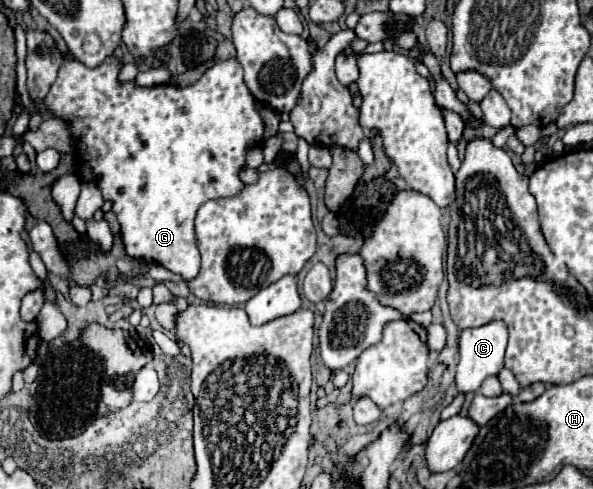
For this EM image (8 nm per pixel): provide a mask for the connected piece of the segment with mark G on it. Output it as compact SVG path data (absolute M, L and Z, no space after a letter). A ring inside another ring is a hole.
M66 52L62 54L58 78L50 86L44 104L52 114L68 124L76 152L74 174L80 180L96 182L102 198L112 202L112 212L120 222L126 254L134 260L144 260L146 264L160 264L190 282L200 270L200 254L194 238L196 212L208 200L230 198L242 192L244 182L240 180L240 172L246 166L248 148L256 148L264 140L264 122L248 86L244 84L238 58L214 64L198 82L184 88L176 84L148 88L138 86L134 80L120 82L120 70L122 60L116 56L106 58L102 66L88 68L82 66L72 52Z

